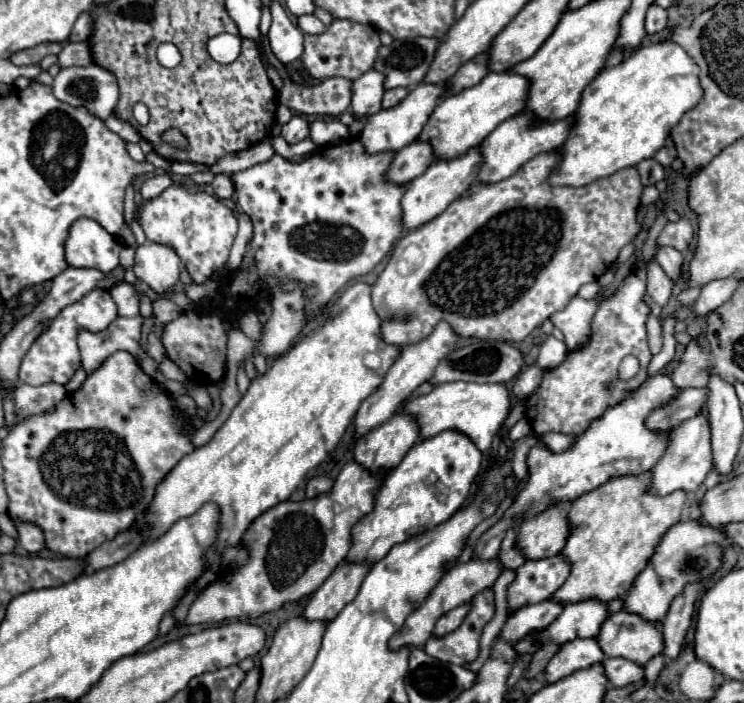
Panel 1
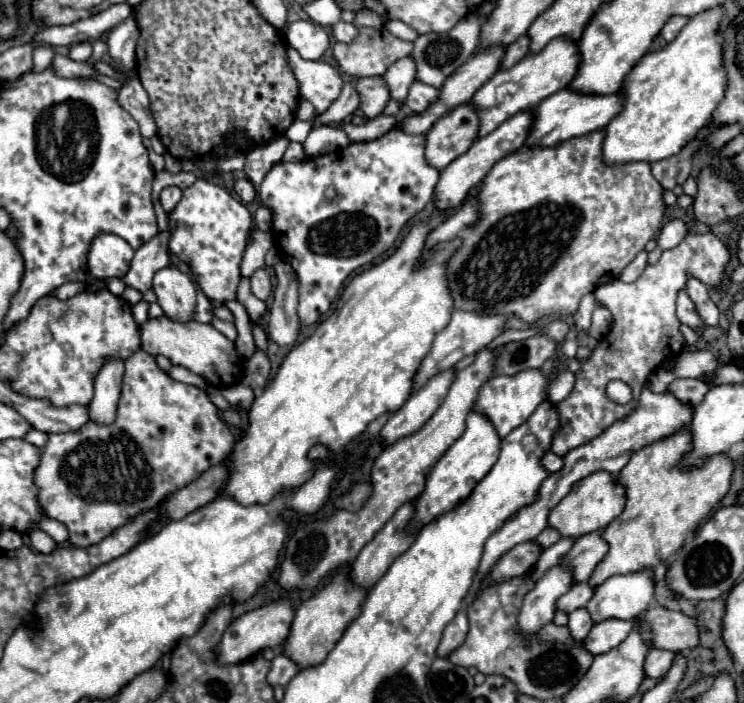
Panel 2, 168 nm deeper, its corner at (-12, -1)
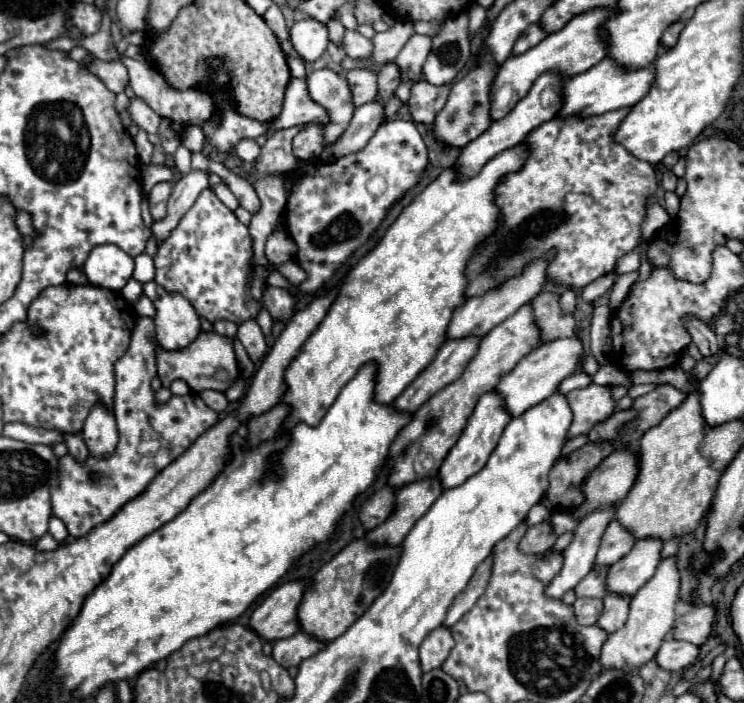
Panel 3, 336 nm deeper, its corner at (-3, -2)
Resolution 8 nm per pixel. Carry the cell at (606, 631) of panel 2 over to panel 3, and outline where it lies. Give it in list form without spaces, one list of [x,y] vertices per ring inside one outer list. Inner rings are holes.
[[[605,595],[603,597],[603,613],[601,613],[601,617],[597,619],[595,625],[611,635],[625,625],[627,611],[629,611],[629,599],[627,597]]]

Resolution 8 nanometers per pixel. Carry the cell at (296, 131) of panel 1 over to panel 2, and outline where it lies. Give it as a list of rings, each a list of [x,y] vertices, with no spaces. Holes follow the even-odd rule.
[[[348,82],[348,84],[344,84],[340,98],[322,116],[316,118],[316,126],[328,124],[328,122],[338,124],[346,116],[352,116],[358,110],[358,106],[360,106],[360,96],[356,94],[356,86],[354,86],[354,82]]]

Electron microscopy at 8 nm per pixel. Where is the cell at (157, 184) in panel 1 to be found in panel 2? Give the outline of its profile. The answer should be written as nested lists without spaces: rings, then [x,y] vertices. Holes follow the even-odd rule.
[[[176,186],[164,188],[162,194],[160,194],[160,202],[162,202],[164,212],[170,214],[170,212],[174,210],[174,206],[180,202],[180,198],[182,198],[182,190],[180,190],[180,188],[176,188]]]

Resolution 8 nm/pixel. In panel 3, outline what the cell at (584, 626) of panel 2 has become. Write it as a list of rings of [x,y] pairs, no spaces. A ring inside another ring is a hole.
[[[577,599],[573,603],[573,611],[577,617],[579,625],[595,625],[597,617],[603,611],[603,601],[601,599]]]

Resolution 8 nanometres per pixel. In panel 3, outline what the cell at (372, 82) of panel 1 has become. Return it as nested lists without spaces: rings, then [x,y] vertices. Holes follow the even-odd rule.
[[[413,35],[401,53],[395,59],[395,65],[401,71],[401,81],[413,79],[417,81],[421,77],[421,67],[431,51],[431,37],[429,35]]]

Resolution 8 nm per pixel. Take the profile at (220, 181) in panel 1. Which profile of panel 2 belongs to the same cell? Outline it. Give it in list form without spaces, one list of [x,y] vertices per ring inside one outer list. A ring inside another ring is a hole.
[[[242,178],[242,180],[236,180],[234,184],[234,192],[242,198],[242,202],[252,202],[256,198],[256,188],[252,186],[252,182],[248,178]]]

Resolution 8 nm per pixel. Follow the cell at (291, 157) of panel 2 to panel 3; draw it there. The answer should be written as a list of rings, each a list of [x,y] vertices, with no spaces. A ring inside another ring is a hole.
[[[311,125],[303,131],[299,131],[293,139],[293,155],[301,161],[319,159],[323,151],[323,127]]]

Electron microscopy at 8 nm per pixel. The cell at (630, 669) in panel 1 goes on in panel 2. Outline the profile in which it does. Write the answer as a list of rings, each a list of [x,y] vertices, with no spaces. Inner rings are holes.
[[[654,648],[654,650],[648,654],[648,658],[646,658],[646,666],[644,666],[644,668],[646,668],[646,676],[650,676],[650,678],[662,678],[662,676],[670,670],[676,654],[678,654],[678,652]]]

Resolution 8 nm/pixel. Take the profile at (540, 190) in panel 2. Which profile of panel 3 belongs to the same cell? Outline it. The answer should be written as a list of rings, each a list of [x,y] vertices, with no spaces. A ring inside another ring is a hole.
[[[629,109],[597,117],[551,119],[525,137],[527,159],[521,171],[507,173],[495,187],[499,227],[479,243],[465,267],[465,297],[481,297],[511,277],[523,275],[527,263],[553,253],[547,281],[581,291],[591,281],[615,271],[617,261],[639,245],[647,201],[657,191],[651,163],[635,159],[611,139],[611,131]],[[567,195],[585,195],[589,201],[567,201]]]

